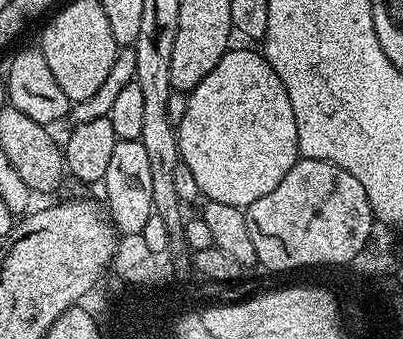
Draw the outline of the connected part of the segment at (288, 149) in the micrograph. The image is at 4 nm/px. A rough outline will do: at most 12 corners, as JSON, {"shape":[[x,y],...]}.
{"shape":[[227,49],[189,91],[178,157],[243,208],[298,161],[288,92]]}

